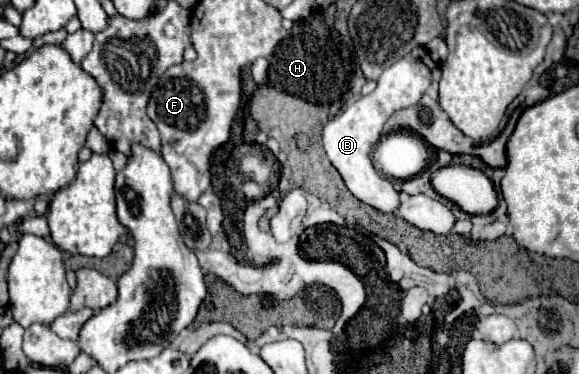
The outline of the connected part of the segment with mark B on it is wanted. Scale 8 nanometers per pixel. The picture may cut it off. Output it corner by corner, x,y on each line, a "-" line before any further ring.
415,47
409,55
401,57
399,61
395,61
389,69
385,69
381,73
381,77
377,79
379,85
375,87
375,91
361,97
355,105
351,105
343,113
337,113
323,127
325,153
327,153
329,161
333,163
333,167
343,177
347,189
359,201
363,201
383,213
395,213
395,207
399,207
399,193
393,189
393,183
387,177
379,175
377,169
373,167
371,149
379,141
379,137
383,133
383,125
395,111
407,109
421,101
421,97
425,95
429,85
435,81
433,79
435,69
437,69
437,65
429,59
429,53
421,47

